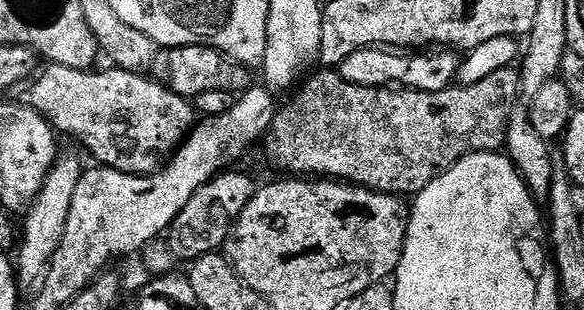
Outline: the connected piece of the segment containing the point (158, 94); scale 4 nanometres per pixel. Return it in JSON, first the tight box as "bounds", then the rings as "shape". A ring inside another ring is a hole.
{"bounds":[23,65,195,174],"shape":[[[46,65],[24,87],[23,101],[40,112],[54,131],[78,138],[97,157],[100,165],[124,174],[154,174],[161,169],[163,159],[172,155],[195,125],[195,111],[190,99],[179,96],[164,82],[158,82],[144,73],[133,74],[130,70],[116,68],[101,69],[80,70],[70,66]]]}

